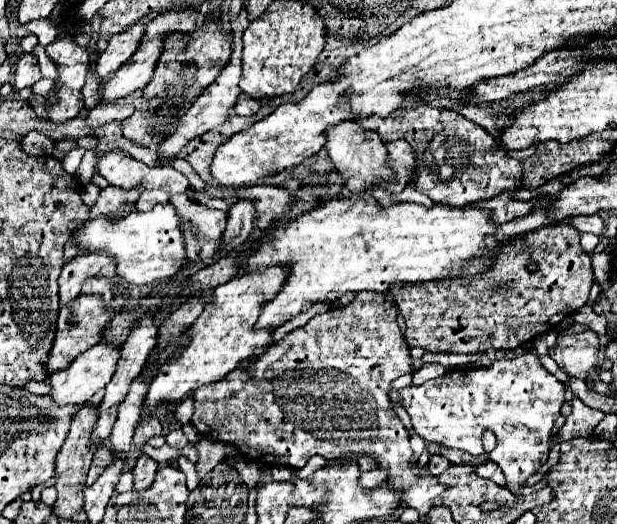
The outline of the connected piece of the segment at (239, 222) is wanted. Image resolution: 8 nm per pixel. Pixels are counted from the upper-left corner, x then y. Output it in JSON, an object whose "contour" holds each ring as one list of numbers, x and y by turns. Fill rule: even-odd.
{"contour":[[235,201,229,209,227,227,223,233,223,251,231,251,249,239,253,229,255,209,251,201]]}

